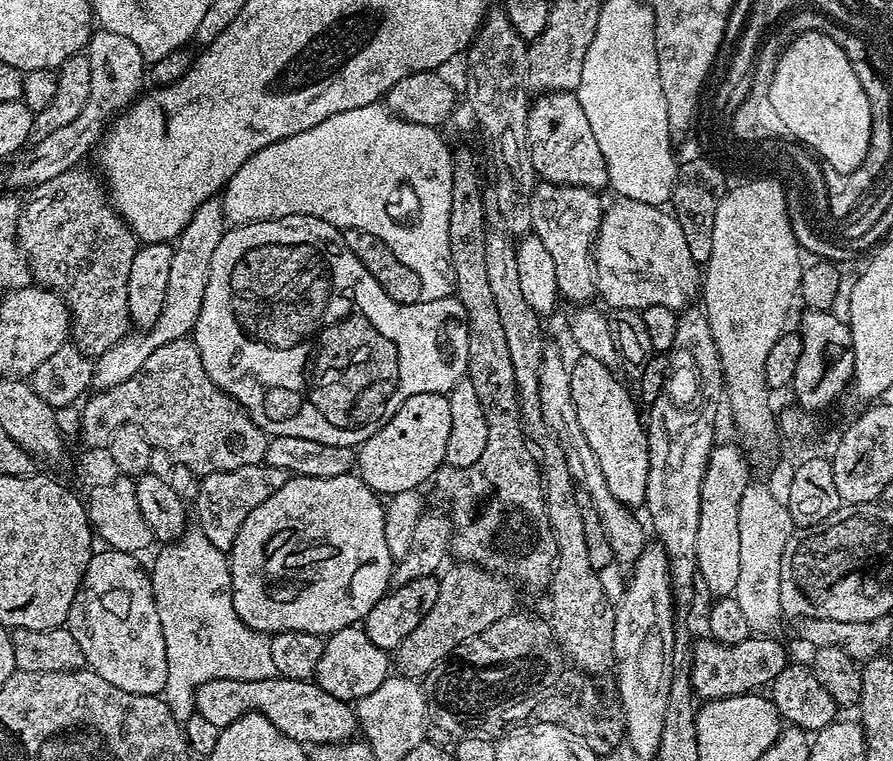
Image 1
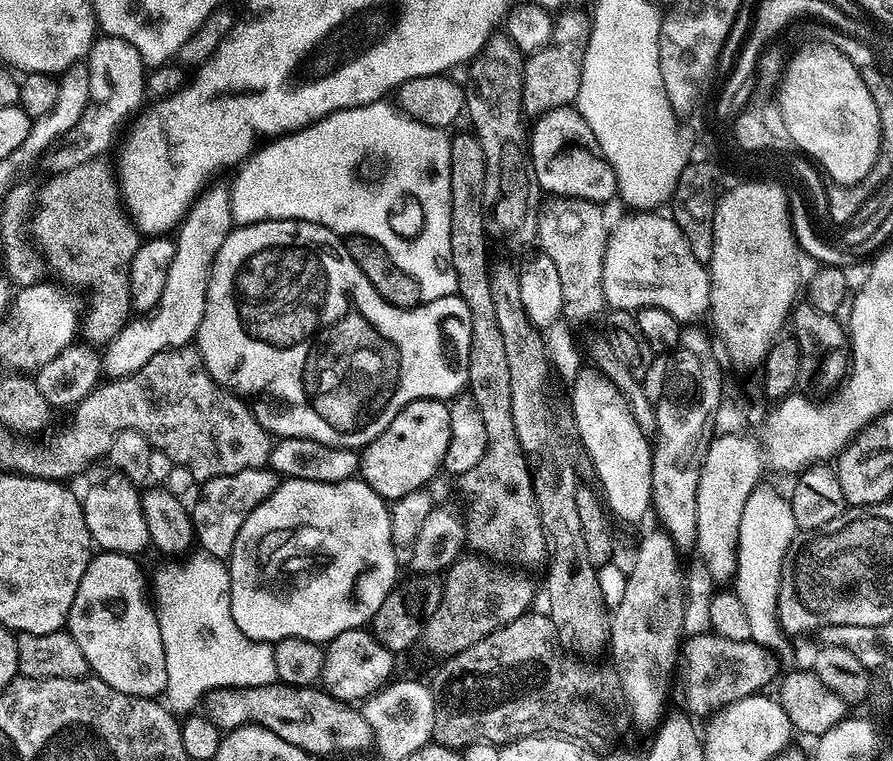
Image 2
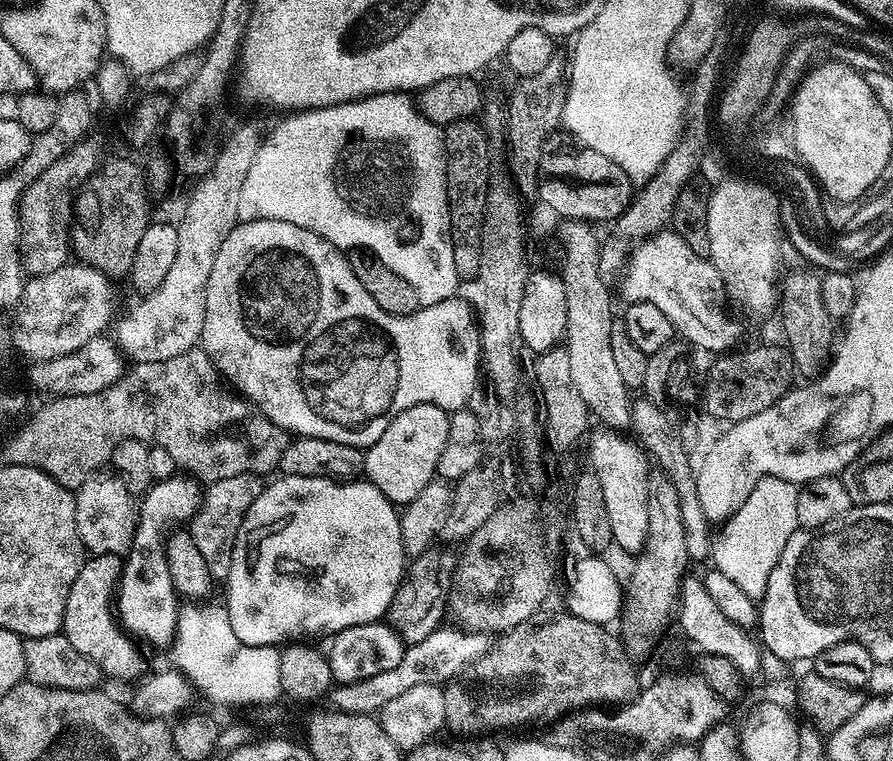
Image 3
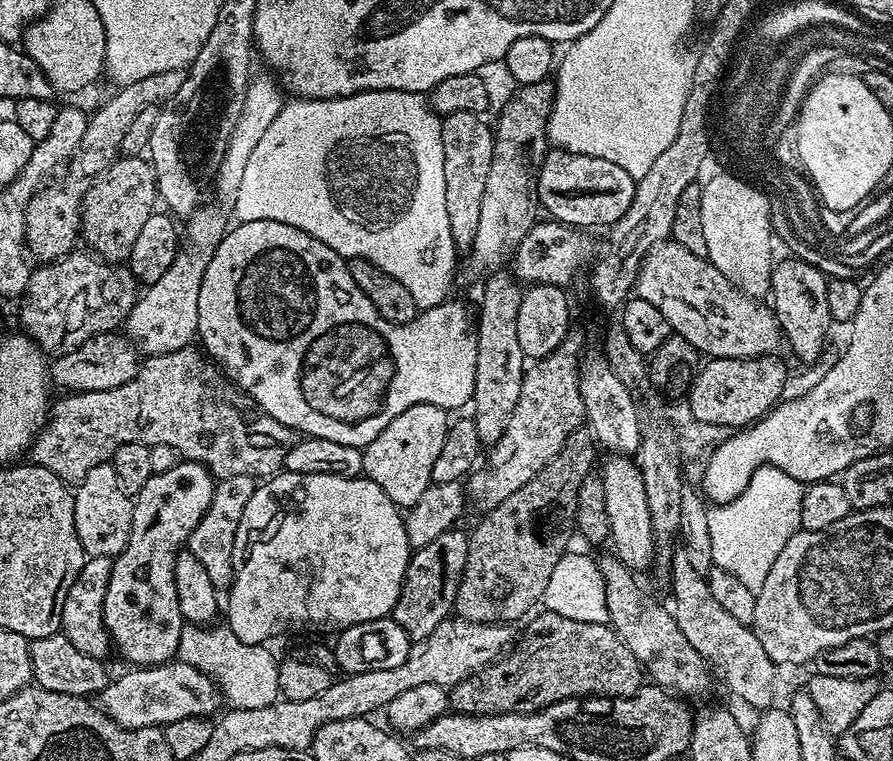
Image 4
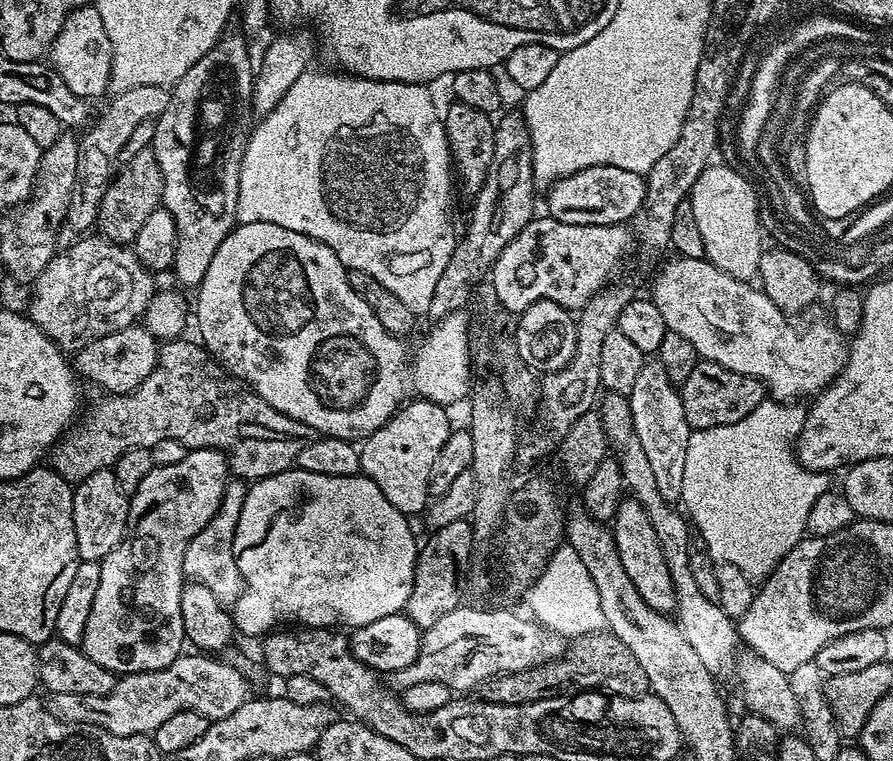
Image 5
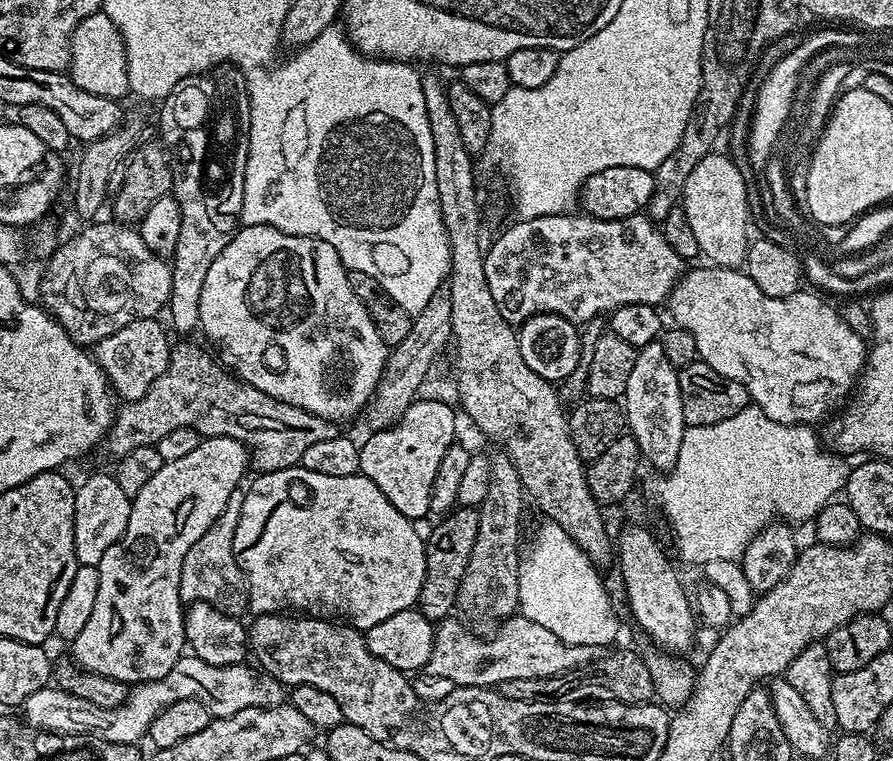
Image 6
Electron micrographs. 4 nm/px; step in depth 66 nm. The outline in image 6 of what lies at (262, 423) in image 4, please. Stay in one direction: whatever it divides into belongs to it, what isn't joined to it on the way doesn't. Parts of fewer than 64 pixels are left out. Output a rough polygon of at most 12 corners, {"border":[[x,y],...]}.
{"border":[[196,344],[127,401],[113,457],[179,428],[242,442],[257,473],[297,467],[337,421],[278,402]]}

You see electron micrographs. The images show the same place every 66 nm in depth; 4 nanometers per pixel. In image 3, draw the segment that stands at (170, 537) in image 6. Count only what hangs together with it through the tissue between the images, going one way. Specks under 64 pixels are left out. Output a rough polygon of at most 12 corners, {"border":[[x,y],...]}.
{"border":[[187,474],[155,481],[139,501],[122,560],[119,623],[167,649],[178,593],[166,533],[200,509]]}

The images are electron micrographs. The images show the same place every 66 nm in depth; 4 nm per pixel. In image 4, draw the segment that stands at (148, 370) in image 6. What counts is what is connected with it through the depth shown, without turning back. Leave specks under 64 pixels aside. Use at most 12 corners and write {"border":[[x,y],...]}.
{"border":[[100,332],[55,357],[65,393],[114,390],[140,371],[127,335]]}

